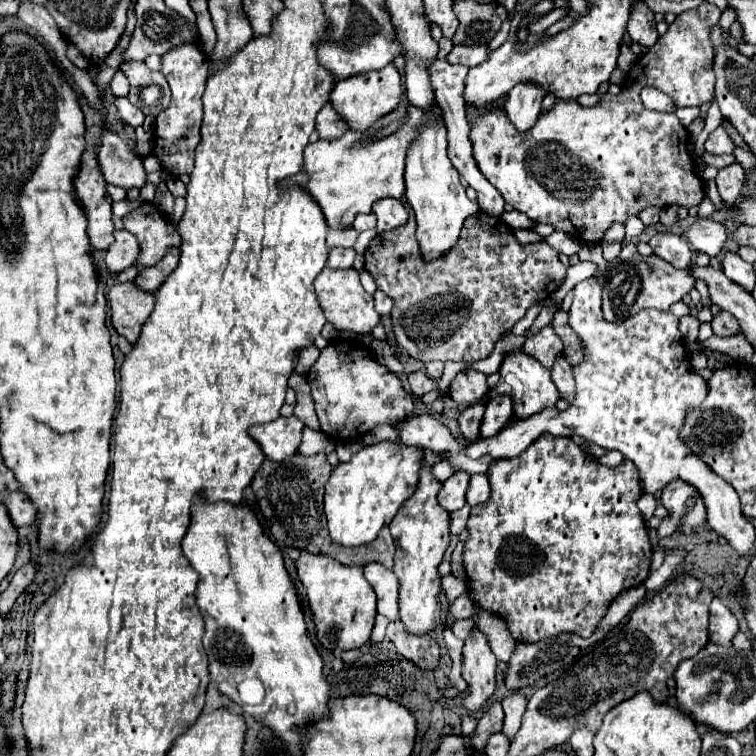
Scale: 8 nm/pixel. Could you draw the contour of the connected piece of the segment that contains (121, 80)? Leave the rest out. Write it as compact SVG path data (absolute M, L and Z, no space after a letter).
M119 69L119 71L115 73L115 77L111 79L109 89L111 89L111 93L113 93L113 95L119 95L119 97L125 97L125 95L129 93L129 83L127 83L125 73L123 73L121 69Z

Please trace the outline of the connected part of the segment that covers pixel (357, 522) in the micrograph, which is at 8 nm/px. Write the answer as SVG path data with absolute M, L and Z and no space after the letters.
M401 441L363 447L347 463L339 463L325 485L325 515L331 539L345 547L371 543L379 529L391 523L401 503L415 493L423 463L423 451Z

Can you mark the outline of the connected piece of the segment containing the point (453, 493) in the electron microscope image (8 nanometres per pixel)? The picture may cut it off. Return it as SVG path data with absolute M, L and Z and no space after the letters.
M451 475L439 495L437 495L437 501L439 505L445 509L445 511L457 511L465 505L465 491L467 491L467 485L469 485L469 475Z

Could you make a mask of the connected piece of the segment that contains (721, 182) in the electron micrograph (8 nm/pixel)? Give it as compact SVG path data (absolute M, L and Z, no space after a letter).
M739 163L729 165L717 173L717 189L725 207L731 207L737 201L743 181L745 181L745 171Z

